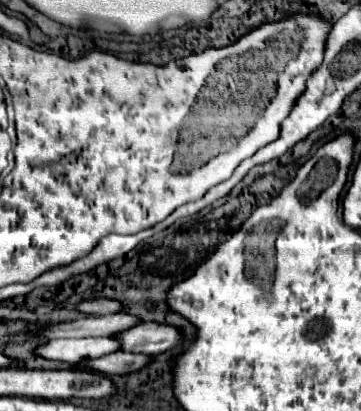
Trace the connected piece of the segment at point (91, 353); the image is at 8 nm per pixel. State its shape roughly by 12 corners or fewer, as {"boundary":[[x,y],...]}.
{"boundary":[[114,337],[56,339],[38,347],[46,359],[80,363],[120,351]]}

